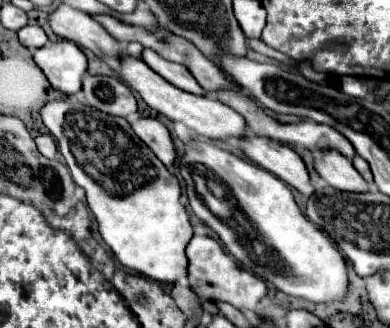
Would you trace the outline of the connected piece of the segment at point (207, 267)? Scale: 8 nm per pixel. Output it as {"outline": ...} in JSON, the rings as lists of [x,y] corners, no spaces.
{"outline":[[[193,236],[191,242],[187,244],[187,258],[189,258],[189,282],[201,300],[221,300],[233,304],[235,308],[255,310],[259,300],[267,294],[265,282],[255,274],[243,270],[229,254],[225,254],[221,244],[209,236]]]}

